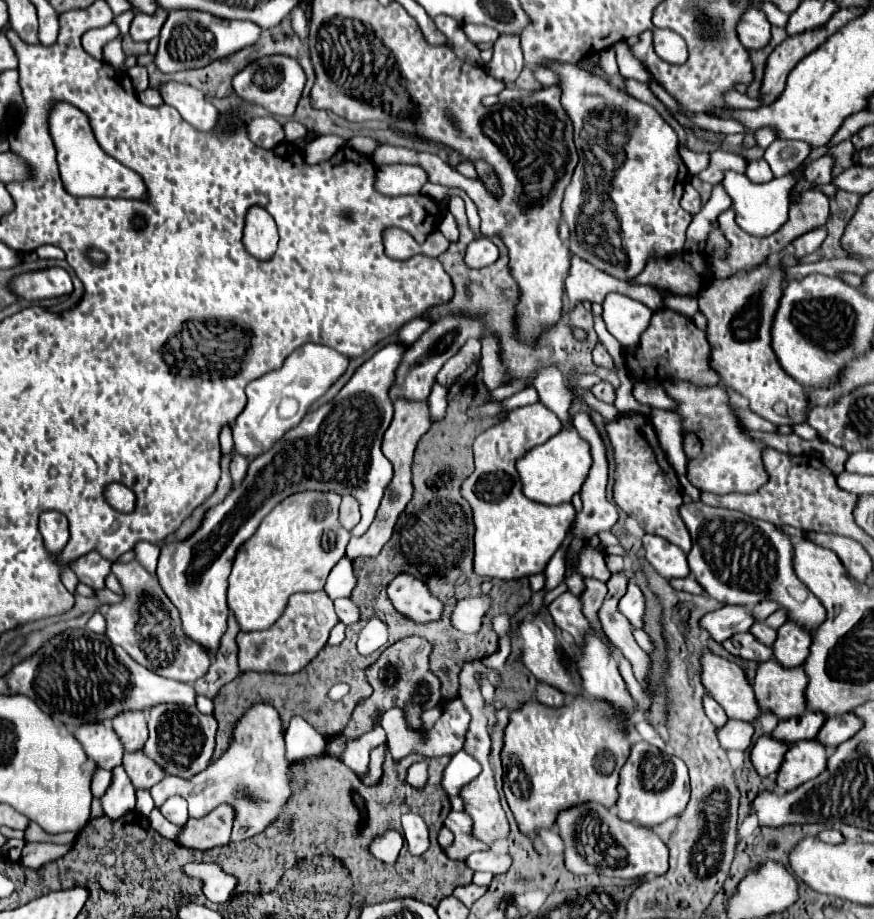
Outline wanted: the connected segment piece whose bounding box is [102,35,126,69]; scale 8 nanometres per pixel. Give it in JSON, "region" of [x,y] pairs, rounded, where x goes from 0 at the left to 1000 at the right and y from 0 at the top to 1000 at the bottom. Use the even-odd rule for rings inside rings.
{"region":[[[135,38],[130,45],[126,45],[121,51],[119,51],[119,55],[117,55],[117,66],[121,64],[121,69],[124,71],[130,71],[130,73],[140,73],[140,69],[142,69],[142,64],[144,64],[144,60],[142,60],[142,55],[140,55],[140,51],[137,51],[137,45],[140,45],[140,38]]]}

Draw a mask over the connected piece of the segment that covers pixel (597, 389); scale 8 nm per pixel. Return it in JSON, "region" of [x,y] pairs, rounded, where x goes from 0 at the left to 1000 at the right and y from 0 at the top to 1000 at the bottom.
{"region":[[[686,415],[684,419],[680,419],[680,421],[677,421],[677,428],[680,428],[680,432],[682,432],[682,434],[686,434],[686,436],[691,436],[691,439],[698,439],[698,441],[703,441],[705,425],[703,425],[703,421],[700,421],[698,417],[693,417],[693,415]]]}

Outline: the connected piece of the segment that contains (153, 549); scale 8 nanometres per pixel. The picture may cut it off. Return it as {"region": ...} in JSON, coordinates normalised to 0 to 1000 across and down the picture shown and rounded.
{"region":[[[158,591],[153,595],[153,600],[156,600],[156,608],[167,617],[167,621],[174,624],[174,626],[178,626],[183,595],[181,593],[172,593],[172,591]]]}

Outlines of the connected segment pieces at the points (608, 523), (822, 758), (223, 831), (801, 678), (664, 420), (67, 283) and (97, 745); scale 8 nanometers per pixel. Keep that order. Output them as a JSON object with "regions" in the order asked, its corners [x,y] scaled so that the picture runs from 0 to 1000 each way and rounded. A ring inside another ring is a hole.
{"regions":[[[[661,447],[659,454],[657,454],[657,462],[661,467],[661,471],[666,471],[666,476],[670,476],[670,480],[675,480],[675,489],[677,489],[677,510],[675,510],[675,519],[670,521],[668,530],[666,530],[666,545],[668,545],[668,552],[666,556],[661,558],[659,567],[657,567],[657,573],[652,576],[652,580],[657,584],[666,584],[668,589],[677,587],[680,582],[684,582],[686,578],[696,578],[703,573],[703,569],[707,567],[707,552],[703,547],[698,547],[693,543],[693,528],[696,528],[696,497],[693,497],[693,484],[691,484],[691,478],[684,469],[684,465],[680,462],[677,454],[670,449],[670,447]]],[[[911,806],[908,811],[904,811],[890,839],[890,856],[895,861],[904,861],[936,845],[945,837],[945,824],[945,813],[938,806]]],[[[256,876],[231,891],[215,891],[204,917],[220,924],[243,924],[263,917],[265,882]]],[[[886,715],[867,721],[863,754],[872,771],[886,776],[890,782],[913,780],[922,774],[922,745],[920,726],[899,728]]],[[[746,445],[744,458],[751,462],[751,471],[755,478],[755,484],[764,497],[764,502],[769,504],[769,508],[773,510],[776,517],[785,515],[785,495],[780,489],[780,462],[778,462],[778,454],[769,447],[760,447],[760,445]]],[[[59,291],[59,293],[50,293],[50,295],[41,295],[41,297],[21,299],[14,306],[11,314],[25,325],[48,328],[48,325],[80,321],[82,306],[80,306],[78,295],[73,295],[69,291]]],[[[92,789],[85,795],[85,802],[94,808],[101,826],[114,837],[128,839],[140,832],[140,808],[126,789]]]]}

